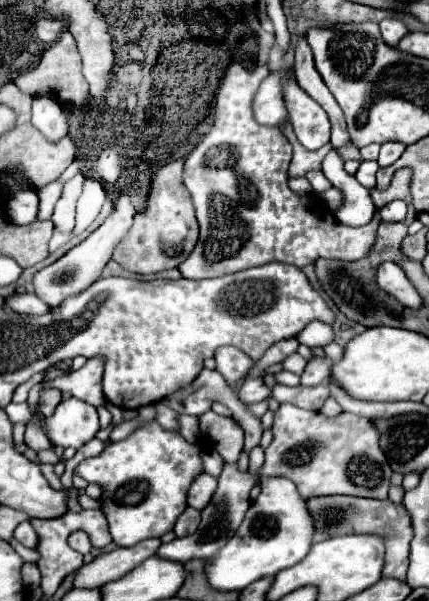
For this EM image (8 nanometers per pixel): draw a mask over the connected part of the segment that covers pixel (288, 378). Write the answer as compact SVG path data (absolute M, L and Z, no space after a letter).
M281 370L281 372L275 374L275 382L277 382L277 384L285 384L285 386L297 386L297 384L299 384L299 376L293 374L293 372Z

